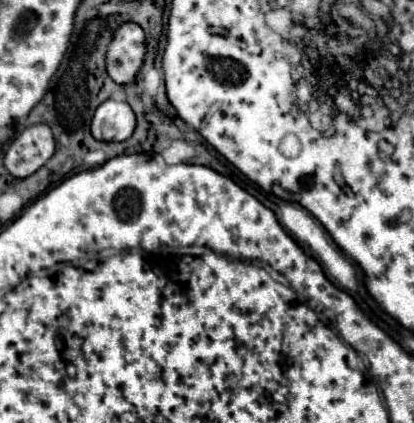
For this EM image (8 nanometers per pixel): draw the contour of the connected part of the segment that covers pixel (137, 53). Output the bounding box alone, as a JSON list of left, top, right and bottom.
[106,22,146,84]

